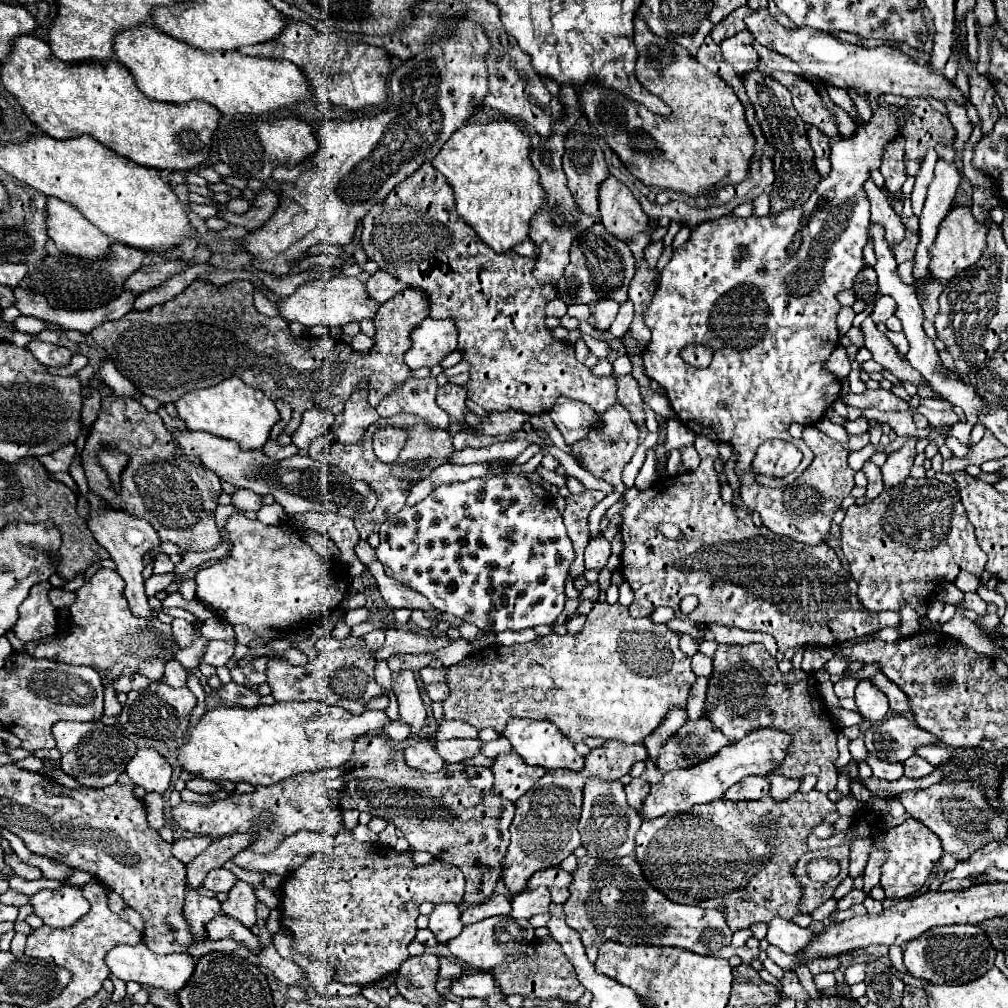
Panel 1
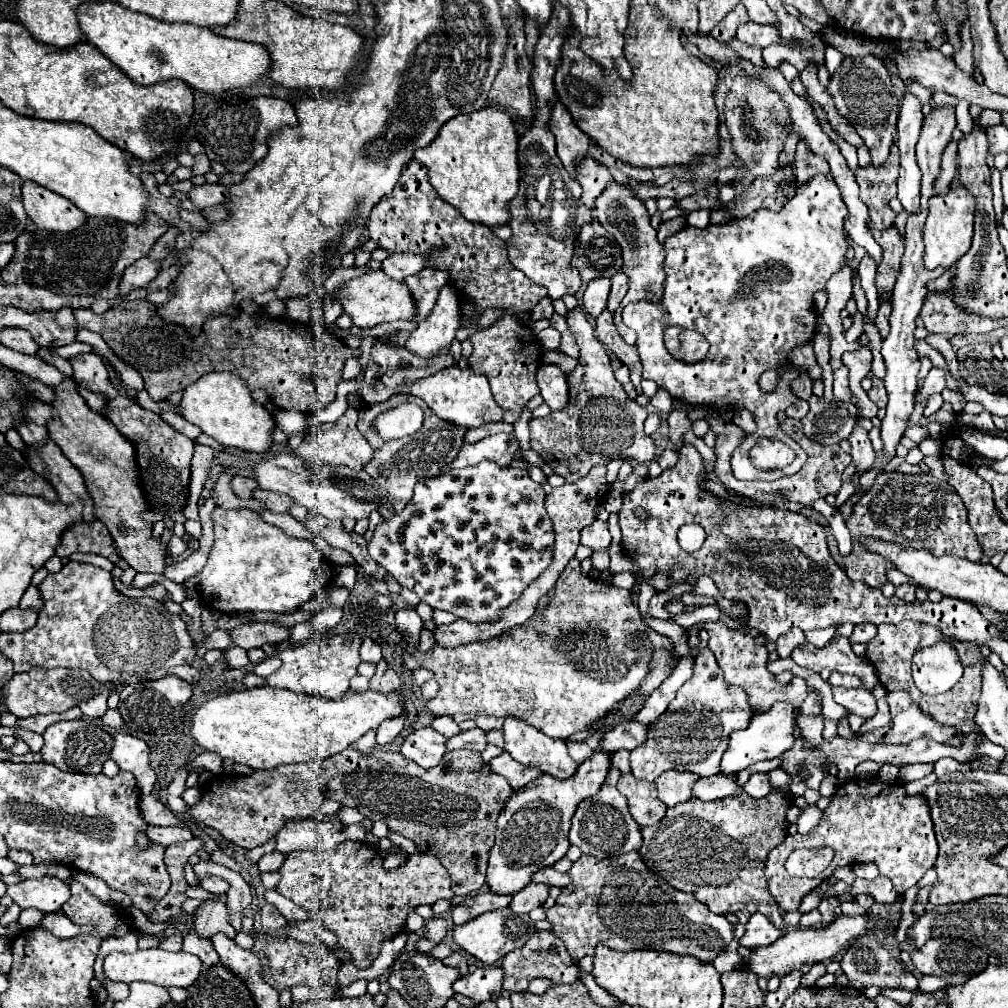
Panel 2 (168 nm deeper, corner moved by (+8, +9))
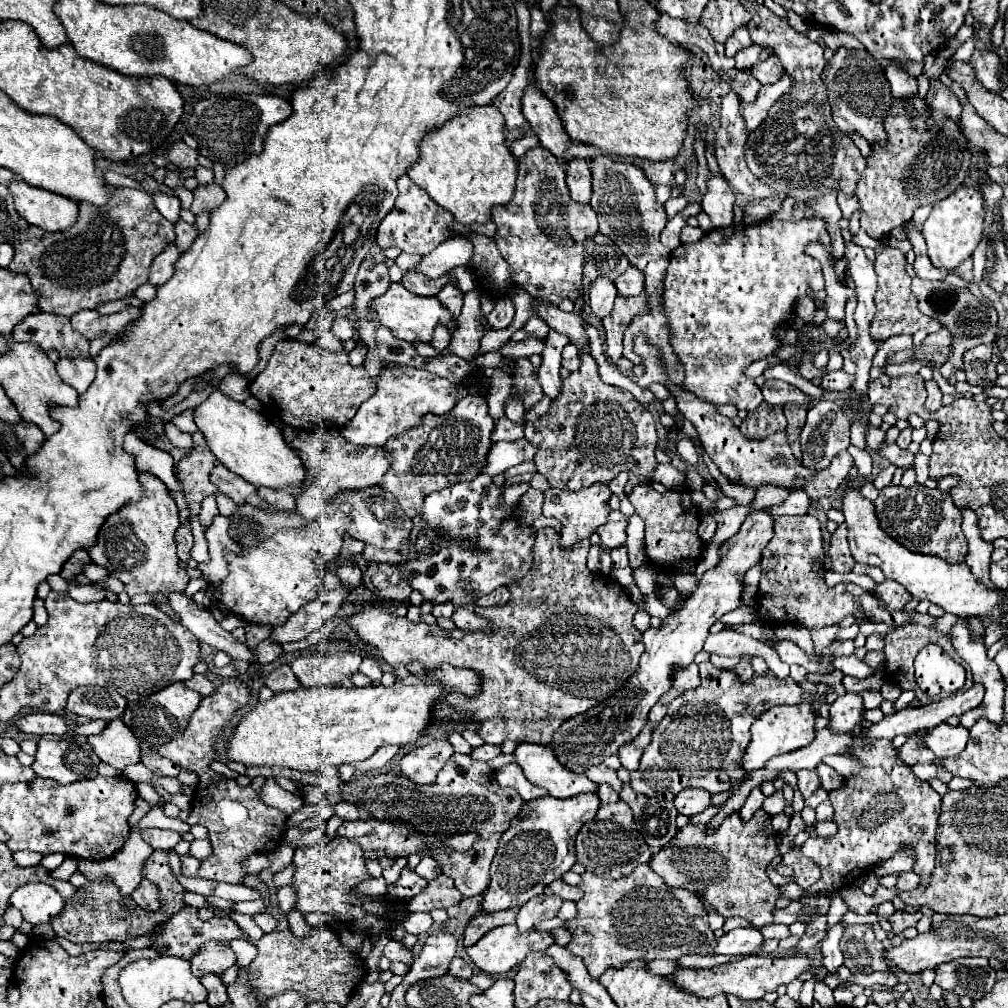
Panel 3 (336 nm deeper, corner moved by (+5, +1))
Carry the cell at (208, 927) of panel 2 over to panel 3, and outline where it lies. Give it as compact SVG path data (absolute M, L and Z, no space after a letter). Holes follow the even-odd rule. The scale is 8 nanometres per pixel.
M220 942L204 946L192 960L194 976L202 978L206 974L222 974L226 968L234 966L236 956L230 946L222 946Z

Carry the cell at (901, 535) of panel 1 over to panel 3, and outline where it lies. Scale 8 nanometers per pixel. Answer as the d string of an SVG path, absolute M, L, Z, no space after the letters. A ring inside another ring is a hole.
M890 484L880 490L874 504L882 530L886 530L896 542L902 542L902 546L906 546L908 550L932 554L950 564L964 562L964 556L968 552L968 540L960 528L962 514L954 506L952 496L948 492L934 490L928 486L904 488Z

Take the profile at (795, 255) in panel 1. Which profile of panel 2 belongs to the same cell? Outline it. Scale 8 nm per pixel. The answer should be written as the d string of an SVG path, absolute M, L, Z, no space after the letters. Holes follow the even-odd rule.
M817 174L799 186L797 194L783 206L781 212L759 210L745 218L735 218L729 224L709 224L703 230L685 226L681 232L669 236L663 242L663 266L667 274L663 296L659 300L631 302L623 308L623 322L637 332L637 350L645 378L655 380L659 388L665 388L675 400L689 406L707 406L717 414L735 408L749 410L755 416L757 432L745 436L739 446L741 452L749 452L755 446L757 438L777 438L795 450L797 458L793 464L781 470L759 470L751 462L731 462L735 476L741 480L779 480L783 476L799 472L807 460L805 450L779 428L777 414L797 402L797 396L791 390L791 382L797 380L803 372L791 364L787 356L793 348L811 342L817 334L817 308L813 296L825 288L825 282L835 272L847 266L847 250L851 246L847 240L847 230L843 226L845 216L847 206L843 202L841 190L835 184L835 178L829 174ZM667 326L681 326L701 332L711 344L707 356L695 364L675 360L663 344L663 330ZM767 370L779 372L779 382L773 392L763 392L759 388L759 376Z

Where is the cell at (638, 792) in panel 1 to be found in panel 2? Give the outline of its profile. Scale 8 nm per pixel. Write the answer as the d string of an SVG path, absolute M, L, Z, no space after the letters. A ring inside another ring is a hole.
M629 772L619 778L617 790L627 798L629 812L639 826L653 826L663 818L667 806L655 798L653 782L641 782Z

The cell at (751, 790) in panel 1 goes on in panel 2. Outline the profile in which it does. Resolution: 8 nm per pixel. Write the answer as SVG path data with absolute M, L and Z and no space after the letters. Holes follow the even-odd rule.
M715 774L715 776L707 776L703 778L703 782L695 784L695 798L699 800L721 800L733 794L739 794L743 788L737 784L735 778L731 776L723 776L723 774Z

